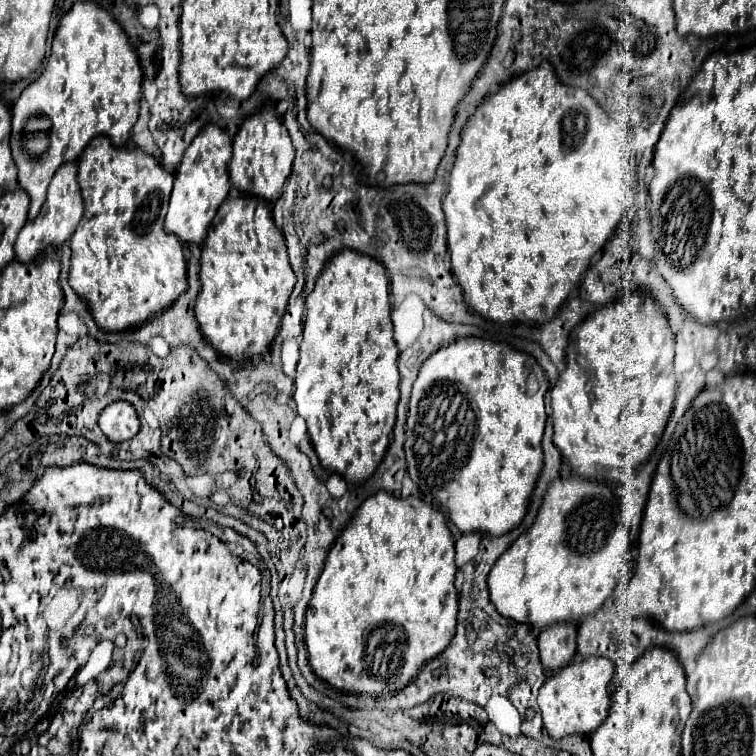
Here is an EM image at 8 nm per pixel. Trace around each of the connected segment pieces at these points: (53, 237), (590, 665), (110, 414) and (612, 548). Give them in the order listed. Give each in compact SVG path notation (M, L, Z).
M65 163L55 173L55 177L49 185L47 201L43 203L37 219L27 221L27 227L23 227L23 235L19 235L19 243L15 243L15 259L21 263L29 263L39 251L43 251L43 247L63 245L75 233L81 217L83 217L83 199L81 199L79 187L77 187L77 165Z
M603 657L575 659L567 667L553 673L539 691L539 709L543 713L543 729L553 739L569 735L591 735L609 713L609 681L613 677L613 663Z
M115 401L107 405L99 415L99 427L109 441L119 443L139 433L139 417L131 403Z
M569 475L569 477L559 477L551 483L549 491L545 493L545 499L543 499L543 505L541 505L541 511L537 515L537 521L531 525L531 529L521 535L505 553L503 553L503 559L499 559L499 563L495 563L495 567L491 569L491 575L489 575L489 595L491 595L491 601L495 603L497 611L503 615L503 617L509 617L517 623L525 623L525 625L531 625L531 627L539 627L539 629L545 629L553 623L565 623L565 621L579 621L581 617L587 617L587 615L593 615L603 603L605 599L613 593L615 585L617 585L617 569L619 569L619 563L625 561L625 555L627 555L627 547L629 547L629 531L627 527L621 527L621 501L615 499L613 491L605 485L605 483L595 483L595 481L589 481L589 479L583 479L583 477L575 477L575 475Z

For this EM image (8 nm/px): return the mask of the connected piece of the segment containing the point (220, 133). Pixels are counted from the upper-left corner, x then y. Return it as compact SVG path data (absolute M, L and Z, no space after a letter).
M217 125L203 127L203 131L187 147L181 165L175 173L175 187L165 217L165 231L179 237L183 243L201 245L215 211L231 191L227 161L231 157L231 137Z

